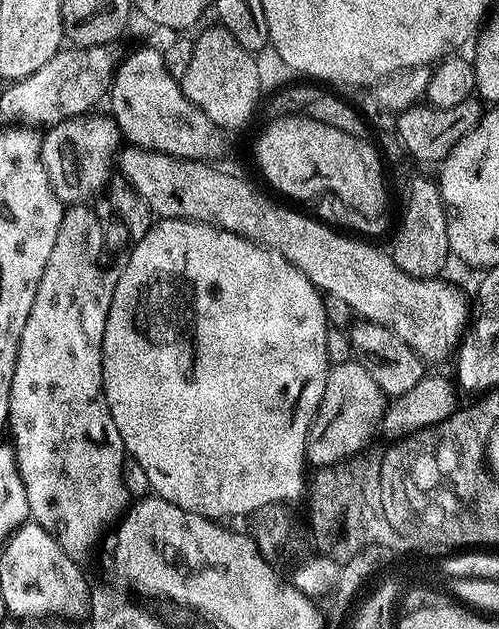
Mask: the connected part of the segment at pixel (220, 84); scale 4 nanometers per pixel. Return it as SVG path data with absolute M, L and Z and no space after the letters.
M212 24L208 30L200 29L199 36L194 39L195 47L193 48L193 60L190 61L189 68L185 71L185 76L181 81L181 85L183 87L183 92L185 97L192 102L192 104L196 105L197 108L201 110L213 122L213 124L217 126L222 126L224 131L232 132L231 130L235 130L238 126L243 126L247 121L250 120L251 117L255 114L255 105L259 102L259 66L255 63L256 55L252 53L250 50L246 50L245 48L241 48L241 44L237 44L237 40L233 40L233 36L230 32L224 28L224 26L220 26L218 24Z

